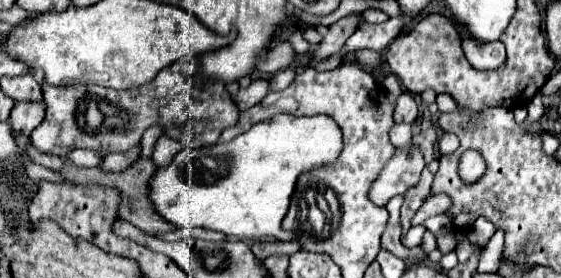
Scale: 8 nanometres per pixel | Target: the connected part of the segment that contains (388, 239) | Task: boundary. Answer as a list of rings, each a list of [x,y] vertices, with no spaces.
[[[395,197],[389,201],[387,205],[387,211],[389,211],[389,221],[387,221],[387,229],[383,231],[381,235],[381,249],[397,255],[397,257],[425,257],[423,251],[419,247],[413,247],[413,249],[405,249],[401,243],[399,243],[399,237],[401,237],[401,223],[399,223],[399,207],[401,207],[401,197]]]

